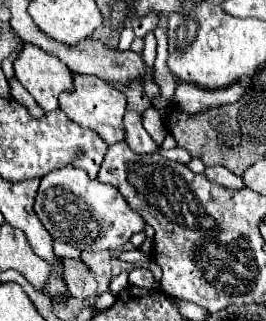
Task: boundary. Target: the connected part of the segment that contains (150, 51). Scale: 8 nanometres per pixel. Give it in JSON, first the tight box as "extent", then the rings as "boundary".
{"extent":[142,32,156,68],"boundary":[[[150,32],[150,34],[146,34],[146,38],[144,38],[144,50],[142,50],[142,58],[144,58],[144,62],[146,62],[146,66],[148,68],[152,68],[152,64],[154,64],[154,58],[156,58],[156,38],[154,38],[154,34]]]}

